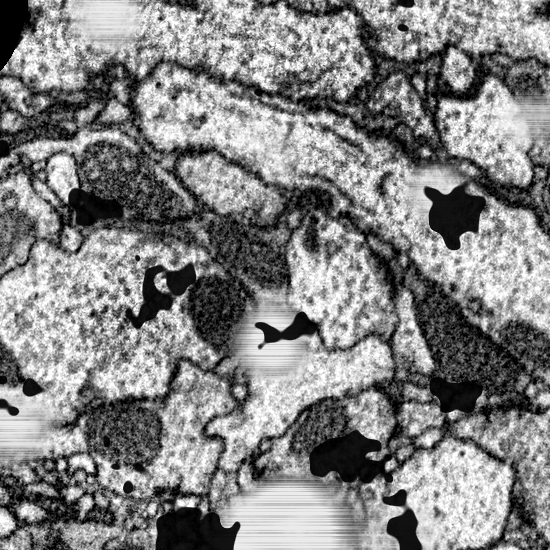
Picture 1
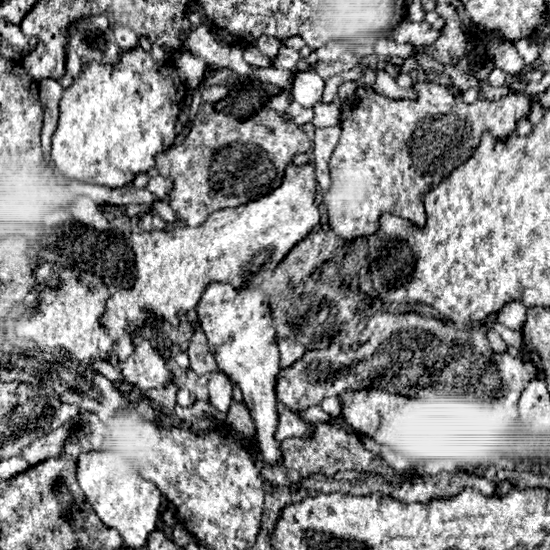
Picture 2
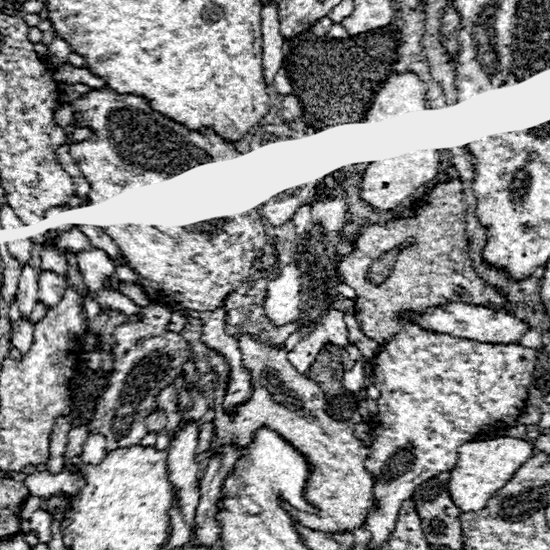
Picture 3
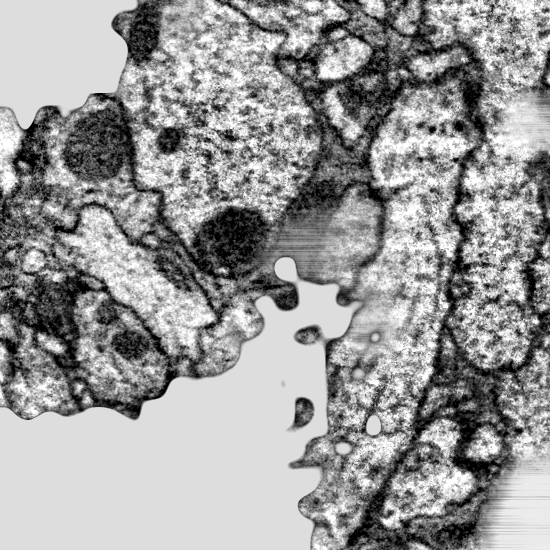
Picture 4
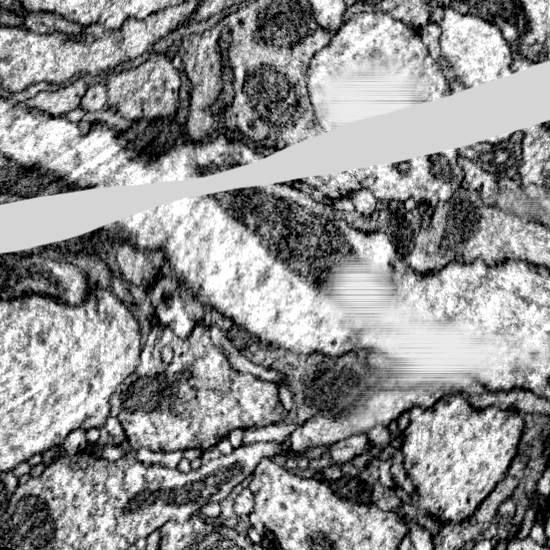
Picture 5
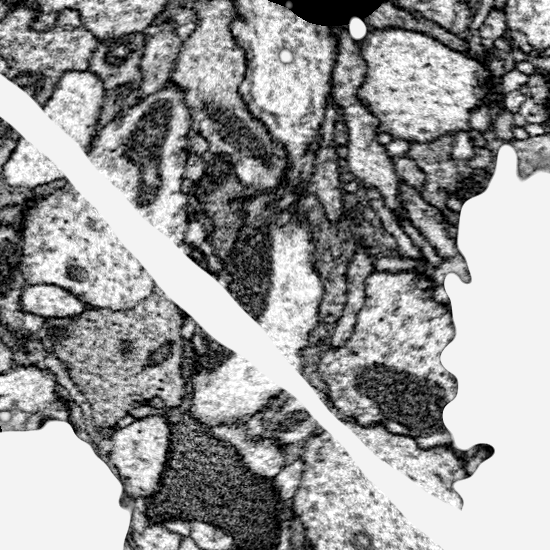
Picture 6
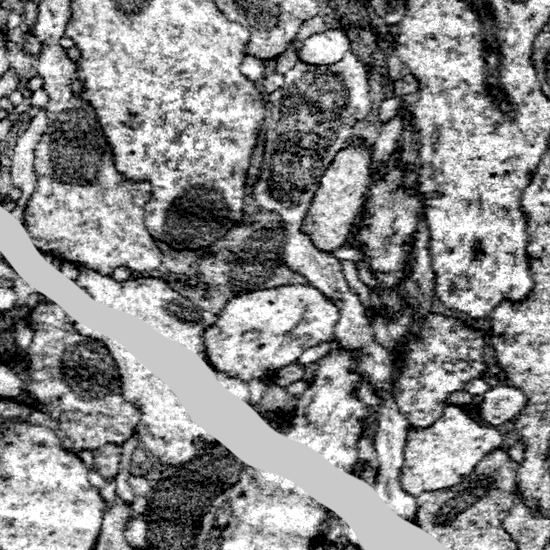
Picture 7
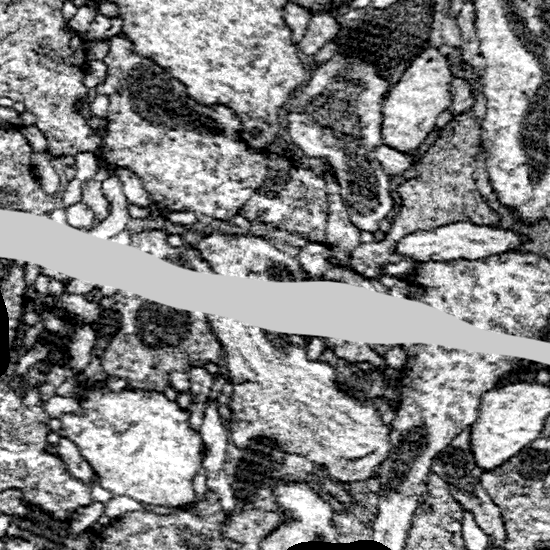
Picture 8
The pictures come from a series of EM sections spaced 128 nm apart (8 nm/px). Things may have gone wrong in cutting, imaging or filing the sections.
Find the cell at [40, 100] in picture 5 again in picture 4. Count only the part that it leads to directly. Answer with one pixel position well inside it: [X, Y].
[345, 58]

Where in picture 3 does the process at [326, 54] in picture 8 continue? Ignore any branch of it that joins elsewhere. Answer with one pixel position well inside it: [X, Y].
[291, 108]

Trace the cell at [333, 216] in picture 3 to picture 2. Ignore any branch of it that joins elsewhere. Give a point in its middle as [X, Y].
[332, 406]

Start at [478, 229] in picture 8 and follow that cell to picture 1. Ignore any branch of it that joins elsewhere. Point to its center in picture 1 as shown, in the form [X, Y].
[336, 281]

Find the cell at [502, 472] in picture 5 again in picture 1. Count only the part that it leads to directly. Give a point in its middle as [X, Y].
[456, 497]

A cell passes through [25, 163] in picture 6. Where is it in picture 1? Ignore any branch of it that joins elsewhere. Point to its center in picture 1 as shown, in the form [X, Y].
[488, 125]

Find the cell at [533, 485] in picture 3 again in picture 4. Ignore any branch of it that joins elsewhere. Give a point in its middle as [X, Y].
[477, 533]

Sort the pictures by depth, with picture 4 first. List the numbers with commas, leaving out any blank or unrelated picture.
4, 1, 7, 2, 8, 3, 6, 5

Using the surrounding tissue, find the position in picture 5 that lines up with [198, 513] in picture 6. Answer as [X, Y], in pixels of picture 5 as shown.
[88, 145]

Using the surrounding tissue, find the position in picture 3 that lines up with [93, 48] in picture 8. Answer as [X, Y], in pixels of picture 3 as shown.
[55, 87]

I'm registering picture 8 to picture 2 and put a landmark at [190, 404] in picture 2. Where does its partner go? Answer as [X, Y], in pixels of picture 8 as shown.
[400, 362]

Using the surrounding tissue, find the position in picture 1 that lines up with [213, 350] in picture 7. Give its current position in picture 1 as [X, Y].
[348, 324]

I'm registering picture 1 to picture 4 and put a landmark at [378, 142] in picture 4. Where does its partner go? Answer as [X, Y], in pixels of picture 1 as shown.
[155, 157]

